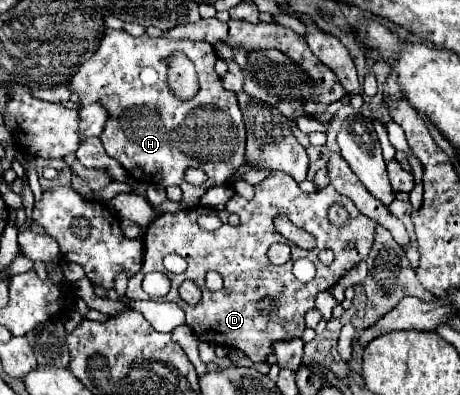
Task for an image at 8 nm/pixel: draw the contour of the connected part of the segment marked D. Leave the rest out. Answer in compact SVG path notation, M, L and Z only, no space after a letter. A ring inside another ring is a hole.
M282 172L270 174L266 180L256 184L256 196L246 200L234 194L224 210L194 206L188 210L178 210L174 214L158 214L146 228L144 236L144 266L136 274L142 278L148 272L162 272L170 278L170 292L162 300L178 300L178 286L184 280L192 280L202 290L202 300L198 304L186 304L186 324L194 330L198 340L232 346L242 350L252 362L264 362L268 354L272 354L272 344L284 338L302 338L306 328L304 314L314 308L314 298L322 290L330 290L350 268L354 268L360 260L364 260L374 242L376 222L364 216L348 196L338 194L330 184L312 194L304 194L298 184ZM332 204L342 204L348 210L348 222L344 226L336 226L328 220L328 210ZM236 212L240 216L238 226L228 224L228 214ZM200 214L216 214L222 220L222 226L214 232L202 230L196 224ZM276 214L286 214L298 228L310 230L310 236L316 240L314 250L302 250L294 242L280 236L272 220ZM274 242L286 242L292 248L292 258L284 266L274 266L268 258L268 248ZM320 250L332 250L334 262L324 266L318 260ZM166 254L178 254L188 262L188 270L182 274L172 274L162 266L162 258ZM298 258L310 258L316 264L316 276L310 282L300 282L292 274L292 264ZM208 270L216 270L224 278L224 288L218 292L210 292L204 284L204 276ZM264 296L270 296L278 302L278 308L272 312L256 312L256 302Z

